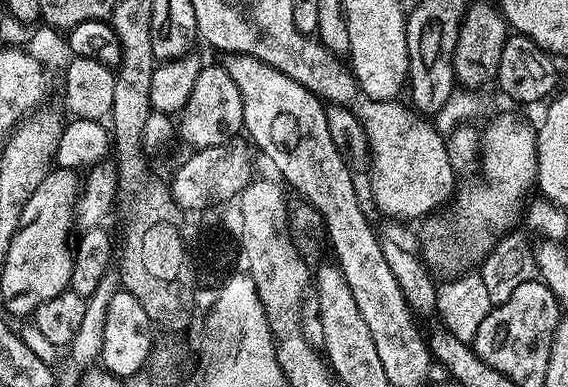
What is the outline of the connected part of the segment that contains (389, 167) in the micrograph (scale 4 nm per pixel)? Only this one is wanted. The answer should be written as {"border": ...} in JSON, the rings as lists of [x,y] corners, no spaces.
{"border":[[[399,99],[391,100],[368,100],[365,103],[365,108],[360,112],[360,120],[364,123],[364,136],[368,139],[368,152],[372,155],[372,200],[376,203],[376,208],[382,215],[388,216],[384,218],[391,218],[396,222],[413,222],[419,221],[421,218],[427,217],[429,214],[435,213],[441,206],[447,205],[454,195],[454,189],[457,187],[458,179],[457,173],[453,169],[453,159],[447,156],[447,146],[445,144],[445,137],[440,134],[439,130],[432,124],[427,124],[427,119],[418,118],[418,113],[415,108],[409,106],[407,103],[399,104]]]}

